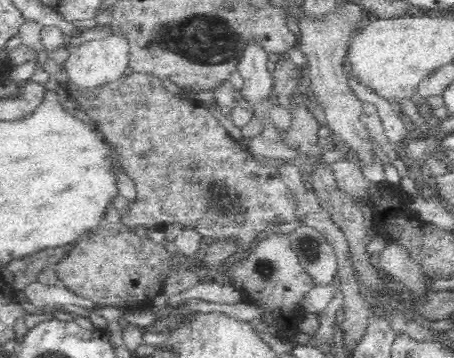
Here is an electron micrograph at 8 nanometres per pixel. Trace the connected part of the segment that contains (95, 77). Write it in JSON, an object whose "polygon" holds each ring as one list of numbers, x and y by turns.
{"polygon":[[112,33,104,39,93,39,73,47,65,61,67,76,73,85,81,89,93,89,101,83,119,79,127,69,130,54,130,43,125,33]]}

